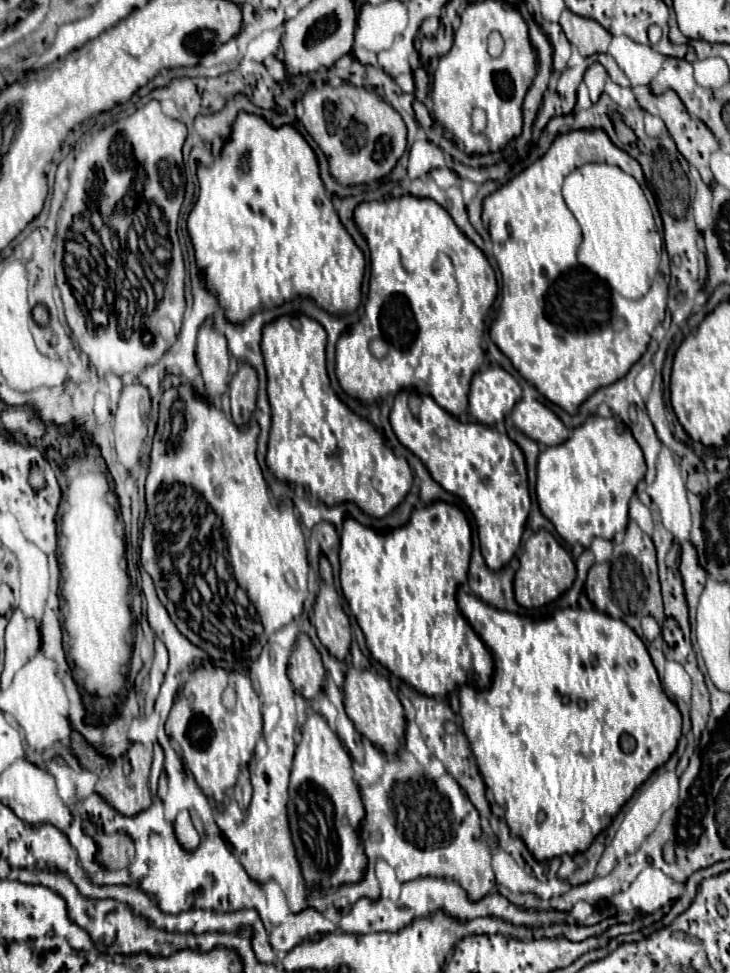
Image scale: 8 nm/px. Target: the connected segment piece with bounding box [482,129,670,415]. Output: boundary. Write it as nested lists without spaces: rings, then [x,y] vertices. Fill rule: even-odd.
[[[578,129],[558,135],[550,149],[538,161],[534,161],[520,175],[490,193],[482,205],[482,221],[492,237],[494,257],[502,273],[502,305],[490,327],[490,339],[504,355],[510,357],[512,365],[530,385],[534,385],[548,401],[562,407],[570,415],[576,415],[580,403],[590,393],[624,377],[632,363],[642,357],[650,343],[654,327],[664,321],[670,285],[666,257],[662,259],[660,271],[654,277],[650,291],[636,301],[624,299],[620,293],[614,293],[610,287],[604,287],[592,271],[578,263],[576,249],[582,241],[582,231],[578,229],[578,221],[574,221],[574,215],[566,207],[560,189],[564,177],[586,163],[608,163],[620,167],[624,173],[632,175],[640,183],[648,201],[652,203],[652,207],[656,207],[654,195],[646,185],[640,163],[626,151],[618,149],[602,129]]]

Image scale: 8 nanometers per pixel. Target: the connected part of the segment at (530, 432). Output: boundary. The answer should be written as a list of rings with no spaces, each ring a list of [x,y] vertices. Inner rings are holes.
[[[536,399],[518,401],[512,411],[512,421],[522,433],[544,445],[558,445],[570,435],[556,413]]]

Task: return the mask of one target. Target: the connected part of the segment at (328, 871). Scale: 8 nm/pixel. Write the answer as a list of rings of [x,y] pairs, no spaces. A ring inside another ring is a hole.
[[[310,713],[294,755],[288,803],[290,831],[308,885],[318,883],[330,887],[360,881],[364,877],[368,859],[362,853],[356,833],[362,817],[364,805],[354,783],[350,755],[342,749],[340,739],[330,725],[320,715]]]

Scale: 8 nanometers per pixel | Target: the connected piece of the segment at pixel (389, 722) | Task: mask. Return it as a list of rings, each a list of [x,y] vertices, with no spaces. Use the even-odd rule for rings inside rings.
[[[348,665],[346,679],[344,679],[344,707],[348,717],[354,721],[356,729],[370,739],[376,747],[382,747],[388,753],[396,753],[400,747],[400,739],[404,735],[404,709],[396,693],[392,691],[390,683],[380,677],[378,673],[372,673],[370,669],[356,669],[354,665]]]

